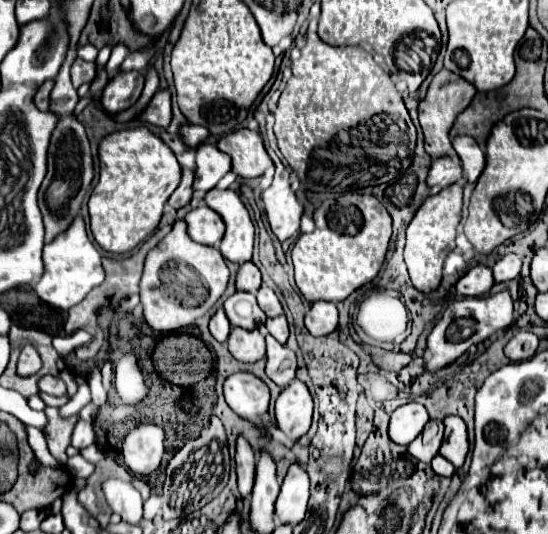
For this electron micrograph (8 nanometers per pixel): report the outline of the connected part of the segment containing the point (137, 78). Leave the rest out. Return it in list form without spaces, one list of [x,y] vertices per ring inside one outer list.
[[[116,70],[102,92],[104,110],[110,114],[116,114],[120,110],[134,106],[142,94],[142,88],[144,88],[144,74],[142,72]]]

